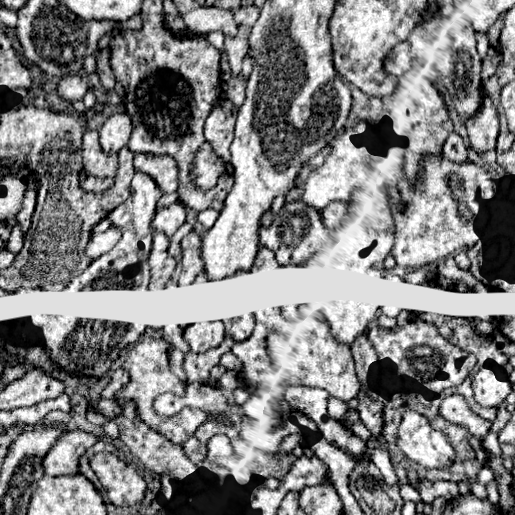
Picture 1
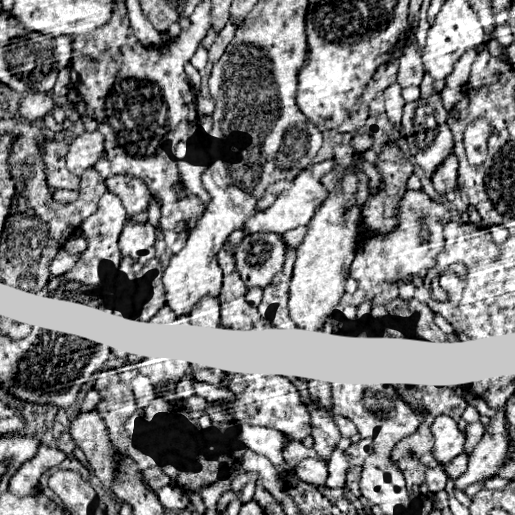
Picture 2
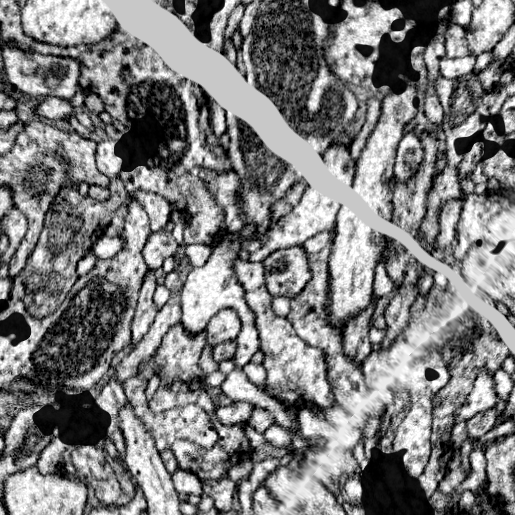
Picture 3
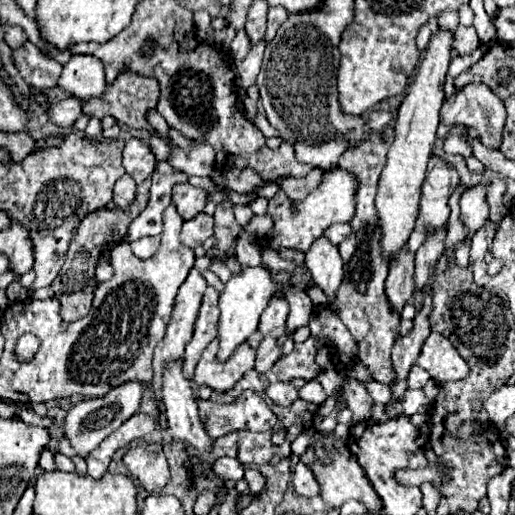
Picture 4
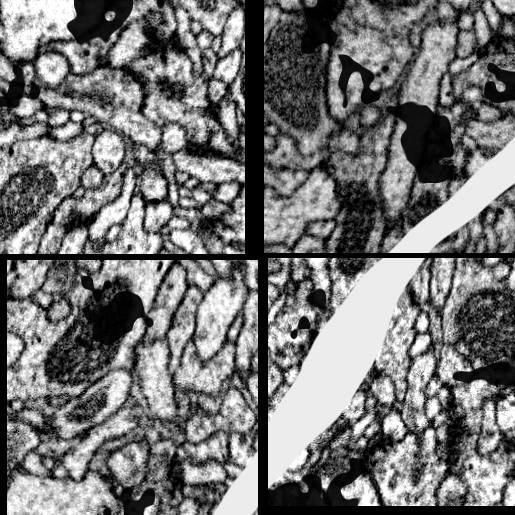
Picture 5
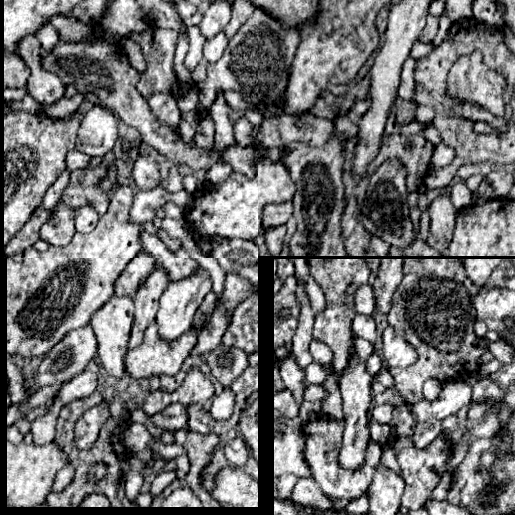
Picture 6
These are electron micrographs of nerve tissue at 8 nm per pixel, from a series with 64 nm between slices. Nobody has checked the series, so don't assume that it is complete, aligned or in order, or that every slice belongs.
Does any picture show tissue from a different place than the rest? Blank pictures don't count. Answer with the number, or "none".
none

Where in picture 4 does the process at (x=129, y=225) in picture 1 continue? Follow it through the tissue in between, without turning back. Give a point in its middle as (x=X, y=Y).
(x=115, y=343)

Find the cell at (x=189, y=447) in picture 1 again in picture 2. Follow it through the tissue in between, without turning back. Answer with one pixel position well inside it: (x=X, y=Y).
(x=155, y=477)

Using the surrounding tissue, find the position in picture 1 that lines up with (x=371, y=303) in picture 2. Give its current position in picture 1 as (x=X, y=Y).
(x=411, y=276)

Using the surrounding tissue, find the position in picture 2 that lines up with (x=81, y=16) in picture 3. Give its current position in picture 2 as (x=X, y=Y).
(x=68, y=5)

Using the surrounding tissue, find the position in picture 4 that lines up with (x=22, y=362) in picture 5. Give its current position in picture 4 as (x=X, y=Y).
(x=42, y=362)

